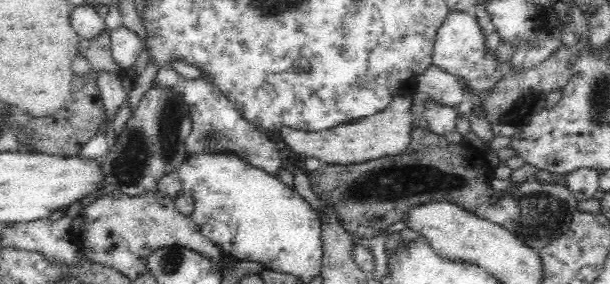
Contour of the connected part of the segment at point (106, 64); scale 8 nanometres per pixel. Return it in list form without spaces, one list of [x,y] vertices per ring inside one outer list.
[[[106,27],[97,36],[91,36],[88,41],[78,44],[77,52],[85,57],[94,70],[104,73],[122,72],[119,65],[111,57],[111,30]]]

